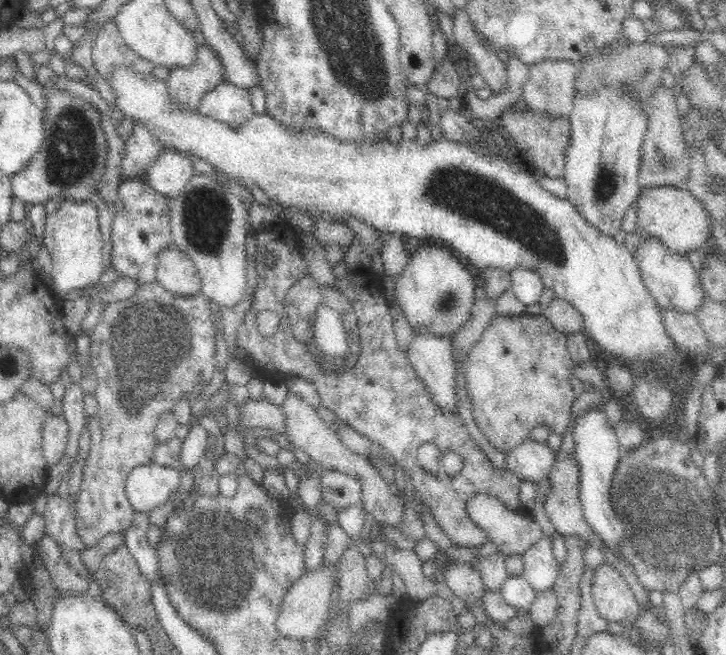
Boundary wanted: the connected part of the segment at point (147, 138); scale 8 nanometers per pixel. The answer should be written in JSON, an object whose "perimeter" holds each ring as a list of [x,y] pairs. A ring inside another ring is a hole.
{"perimeter":[[[135,124],[133,138],[127,142],[127,153],[121,163],[121,176],[133,176],[142,173],[149,164],[164,152],[163,146],[156,142],[141,124]]]}

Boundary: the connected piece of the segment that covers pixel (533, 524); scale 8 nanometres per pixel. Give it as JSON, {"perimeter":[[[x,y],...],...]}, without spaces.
{"perimeter":[[[478,495],[477,498],[470,500],[467,514],[484,531],[487,540],[490,540],[496,546],[496,550],[506,558],[521,556],[524,551],[532,548],[543,537],[539,522],[532,517],[518,514],[515,510],[504,507],[492,496]]]}

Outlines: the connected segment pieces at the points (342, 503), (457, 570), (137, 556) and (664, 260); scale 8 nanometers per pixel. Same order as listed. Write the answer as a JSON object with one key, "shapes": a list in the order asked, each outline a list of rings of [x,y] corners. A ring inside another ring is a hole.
{"shapes":[[[[338,471],[321,472],[321,497],[336,511],[363,500],[363,483],[354,475]]],[[[460,562],[451,564],[447,569],[442,578],[452,589],[453,596],[463,599],[468,607],[484,610],[484,594],[487,588],[477,570]]],[[[144,511],[133,514],[131,525],[123,532],[123,544],[128,547],[140,573],[150,581],[161,582],[155,548],[146,538],[148,527],[151,525],[150,513],[150,511]]],[[[640,235],[633,257],[639,267],[644,288],[654,297],[658,307],[674,306],[690,313],[698,308],[704,292],[699,274],[687,255],[680,256],[670,251],[664,242],[652,236]]]]}

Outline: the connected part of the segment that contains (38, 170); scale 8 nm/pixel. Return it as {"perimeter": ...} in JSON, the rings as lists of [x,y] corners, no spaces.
{"perimeter":[[[50,77],[41,84],[46,96],[43,113],[43,141],[38,152],[11,180],[14,196],[26,206],[44,204],[54,198],[76,202],[100,199],[106,176],[108,136],[101,125],[102,114],[78,92],[62,90],[58,80]]]}

